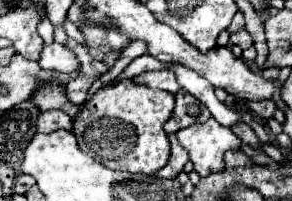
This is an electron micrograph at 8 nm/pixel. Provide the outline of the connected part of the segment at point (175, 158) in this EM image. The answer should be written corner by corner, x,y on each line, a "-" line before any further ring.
170,134
170,144
172,144
170,160
168,160
168,164
166,164
162,170
156,172
156,176
158,176
160,180
166,180
166,178
168,178
168,180
174,180
174,178
182,172
184,164
188,162
188,152
178,144
176,134

